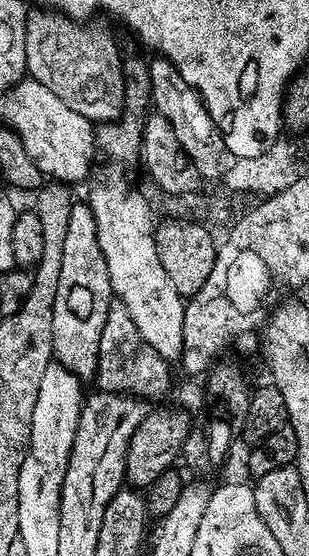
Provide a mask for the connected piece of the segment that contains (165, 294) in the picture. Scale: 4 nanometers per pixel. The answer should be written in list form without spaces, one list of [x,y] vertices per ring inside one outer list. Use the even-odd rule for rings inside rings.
[[[101,184],[87,197],[89,209],[95,214],[95,226],[99,230],[99,246],[103,249],[103,258],[107,258],[107,274],[111,274],[111,286],[114,297],[123,306],[127,306],[127,314],[135,321],[139,334],[151,350],[155,350],[165,360],[177,362],[183,350],[183,314],[186,301],[171,286],[171,278],[167,278],[167,270],[163,270],[163,262],[159,262],[159,254],[155,246],[155,219],[149,213],[149,204],[137,192],[132,192],[125,184]]]

